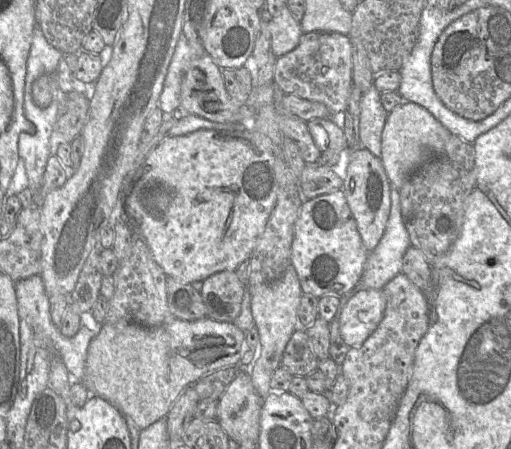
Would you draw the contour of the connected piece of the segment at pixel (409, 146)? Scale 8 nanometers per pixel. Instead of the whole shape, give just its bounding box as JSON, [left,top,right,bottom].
[381,102,452,189]

